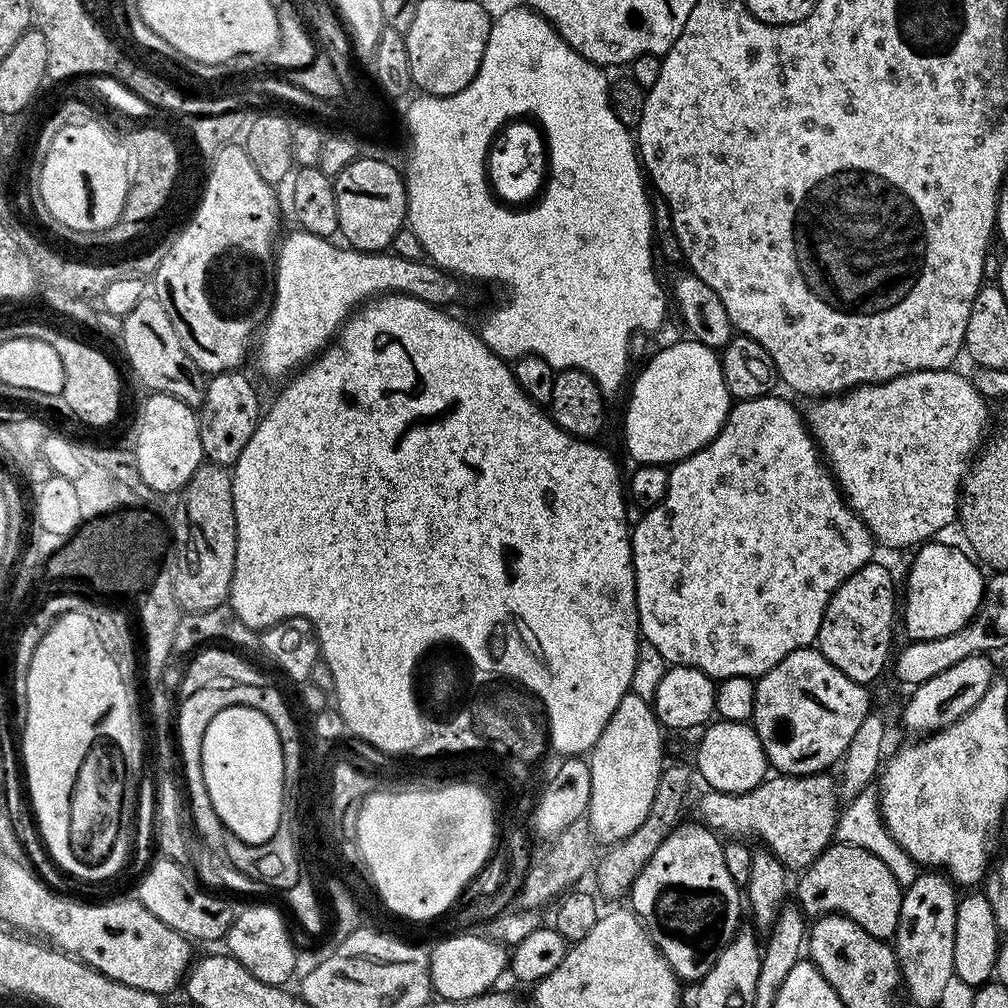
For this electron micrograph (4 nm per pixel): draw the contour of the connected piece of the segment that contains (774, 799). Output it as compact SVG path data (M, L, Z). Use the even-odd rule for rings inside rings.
M816 773L810 776L782 776L779 774L767 777L763 783L759 784L758 787L755 787L751 792L742 792L742 793L728 793L728 792L717 792L715 790L705 791L705 795L702 798L702 802L700 804L702 810L700 812L701 821L707 826L719 833L722 833L726 836L738 837L738 838L746 838L748 834L752 834L758 838L760 838L760 842L765 844L765 847L768 848L769 851L775 854L778 859L783 862L784 866L790 870L802 870L806 868L808 865L812 864L813 861L817 859L819 854L824 851L825 848L833 841L835 835L835 827L836 827L836 817L838 815L838 804L836 806L836 802L838 803L838 788L835 782L835 779L832 780L831 775L829 773Z

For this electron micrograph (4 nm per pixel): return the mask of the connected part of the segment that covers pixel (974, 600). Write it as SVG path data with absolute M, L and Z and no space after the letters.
M925 542L915 549L916 557L908 568L908 585L905 588L903 585L902 588L902 622L904 618L909 641L946 638L946 634L962 630L962 626L966 626L976 617L977 610L984 603L986 576L985 573L980 573L979 566L971 560L973 557L967 551L959 552L948 544L936 543L940 542Z

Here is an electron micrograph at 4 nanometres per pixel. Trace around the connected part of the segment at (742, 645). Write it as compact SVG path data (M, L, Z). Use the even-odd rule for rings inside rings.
M769 394L758 398L750 398L749 400L736 400L728 409L728 421L722 426L722 430L715 436L705 448L699 448L694 454L690 454L684 460L677 460L670 468L670 486L666 490L666 498L662 498L660 504L655 504L653 508L647 509L643 513L644 516L640 521L635 521L634 527L630 532L632 542L632 565L636 571L636 609L638 610L638 622L640 623L640 635L643 640L650 642L654 646L654 650L658 650L658 654L662 654L662 658L667 660L669 665L690 666L702 670L707 676L712 677L713 681L719 682L726 678L734 678L735 676L751 676L759 678L765 672L769 672L774 666L778 666L778 662L782 662L782 658L786 658L786 654L790 654L799 648L806 648L815 645L816 635L822 626L822 618L826 606L830 602L830 598L838 590L838 586L842 586L842 582L846 582L846 578L850 578L858 570L862 570L862 566L873 563L872 544L874 545L874 537L872 531L868 529L858 517L856 512L849 506L848 501L844 499L844 493L836 486L835 479L825 461L822 459L821 453L818 451L817 445L814 443L813 437L809 435L810 429L800 416L796 413L796 408L788 400L783 400L777 394Z

